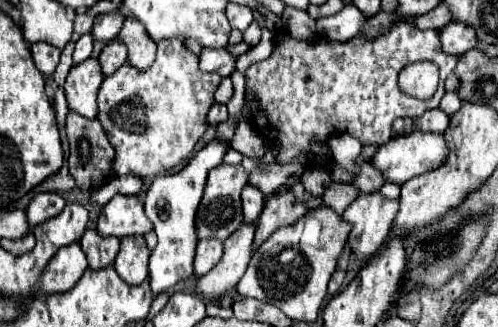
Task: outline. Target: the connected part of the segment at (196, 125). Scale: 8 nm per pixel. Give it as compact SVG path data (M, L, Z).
M164 40L162 44L158 44L156 60L146 72L138 72L136 68L124 64L112 76L106 76L100 86L98 120L114 148L112 170L116 172L116 176L134 174L148 178L172 170L192 154L196 142L206 130L206 112L214 104L212 94L222 78L218 74L202 76L202 72L198 72L198 58L186 52L182 42L184 40Z

